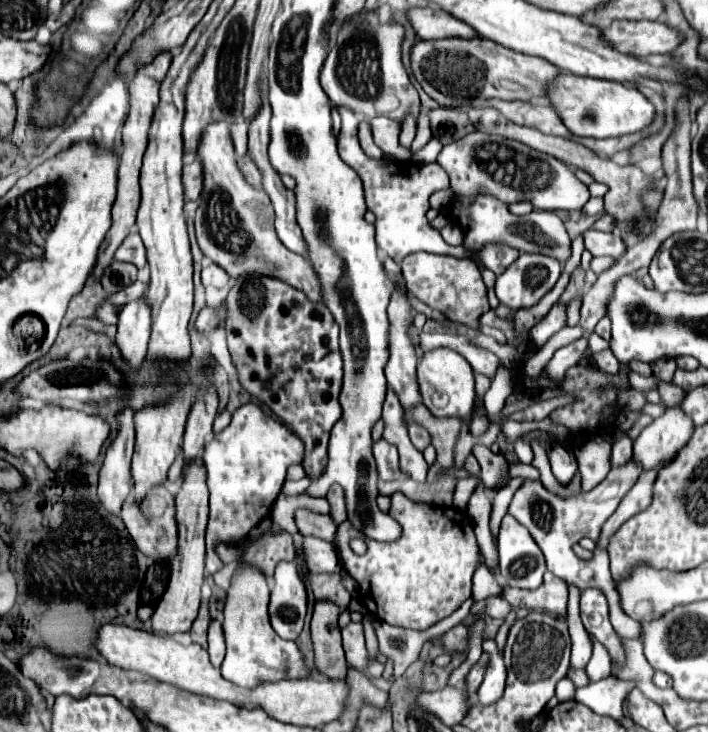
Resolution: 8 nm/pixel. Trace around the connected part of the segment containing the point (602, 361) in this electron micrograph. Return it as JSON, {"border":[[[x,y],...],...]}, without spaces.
{"border":[[[604,349],[604,351],[600,351],[600,353],[594,353],[594,355],[592,355],[592,361],[594,361],[598,367],[602,367],[604,371],[608,371],[608,373],[618,373],[620,363],[618,363],[618,359],[614,357],[614,353],[612,353],[610,349]]]}

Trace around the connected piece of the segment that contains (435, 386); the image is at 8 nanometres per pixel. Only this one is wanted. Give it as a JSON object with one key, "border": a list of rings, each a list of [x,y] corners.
{"border":[[[432,349],[422,353],[418,361],[418,387],[422,395],[422,403],[434,411],[438,417],[458,417],[464,421],[464,409],[472,407],[472,391],[474,391],[474,373],[472,367],[462,359],[462,355],[452,349]]]}

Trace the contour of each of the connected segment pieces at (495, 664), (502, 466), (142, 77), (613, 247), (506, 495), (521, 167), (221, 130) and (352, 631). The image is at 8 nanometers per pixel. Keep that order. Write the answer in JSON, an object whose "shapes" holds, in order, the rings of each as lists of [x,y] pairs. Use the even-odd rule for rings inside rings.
{"shapes":[[[[488,637],[484,641],[484,651],[490,653],[490,663],[488,663],[482,687],[478,689],[478,701],[482,705],[490,705],[490,703],[494,703],[502,697],[504,683],[506,683],[506,667],[504,667],[502,655],[498,653],[498,647],[496,647],[494,639]]],[[[476,445],[472,449],[472,453],[482,467],[480,475],[482,475],[482,483],[486,489],[498,487],[498,483],[502,483],[502,487],[504,487],[510,481],[510,475],[506,475],[506,459],[502,455],[494,455],[484,445]]],[[[160,53],[154,63],[142,67],[134,79],[130,79],[130,115],[124,123],[124,133],[122,133],[122,151],[120,151],[120,163],[118,163],[118,193],[116,193],[116,201],[112,205],[112,227],[106,235],[106,239],[100,245],[98,251],[98,259],[96,265],[92,269],[92,277],[100,279],[102,271],[110,265],[114,251],[122,245],[122,239],[126,239],[130,227],[136,223],[136,211],[140,205],[140,167],[142,167],[142,157],[148,145],[148,129],[152,123],[152,115],[154,115],[154,107],[158,103],[158,91],[160,91],[160,83],[166,77],[166,71],[170,67],[170,53]]],[[[586,229],[582,233],[584,237],[584,247],[592,253],[592,255],[610,255],[614,259],[622,257],[624,251],[624,241],[620,235],[614,233],[602,233],[596,229]]],[[[512,479],[512,483],[508,483],[502,491],[496,493],[494,501],[492,501],[492,511],[490,511],[490,531],[492,531],[492,537],[496,539],[498,537],[498,529],[500,529],[500,521],[502,517],[506,515],[508,511],[508,505],[510,505],[510,499],[514,495],[514,491],[520,487],[520,479]]],[[[474,131],[444,149],[438,155],[438,163],[450,177],[450,187],[456,195],[474,195],[478,191],[492,193],[504,203],[530,201],[534,209],[582,209],[590,199],[588,187],[564,165],[560,159],[530,149],[524,143],[506,139],[500,135],[488,135]]],[[[212,123],[206,127],[198,145],[198,157],[204,163],[204,189],[194,221],[196,239],[202,253],[210,257],[216,265],[224,267],[230,277],[248,273],[276,277],[306,293],[310,301],[322,301],[322,287],[318,287],[318,277],[314,275],[314,267],[310,267],[310,261],[278,243],[270,197],[266,195],[266,191],[254,189],[250,187],[250,183],[246,183],[236,163],[236,153],[226,123]]],[[[354,621],[348,623],[342,629],[342,643],[344,643],[344,653],[346,653],[348,665],[354,665],[354,667],[358,667],[358,669],[362,669],[362,671],[366,671],[368,675],[374,675],[374,677],[382,675],[382,665],[368,661],[362,623],[354,623]]]]}

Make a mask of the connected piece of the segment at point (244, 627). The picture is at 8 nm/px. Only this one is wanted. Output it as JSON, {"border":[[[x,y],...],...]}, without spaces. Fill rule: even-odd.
{"border":[[[238,563],[224,605],[226,659],[222,663],[222,675],[240,687],[256,687],[260,681],[302,679],[308,675],[296,643],[280,639],[274,633],[268,613],[269,600],[268,579],[256,567],[242,567]]]}

